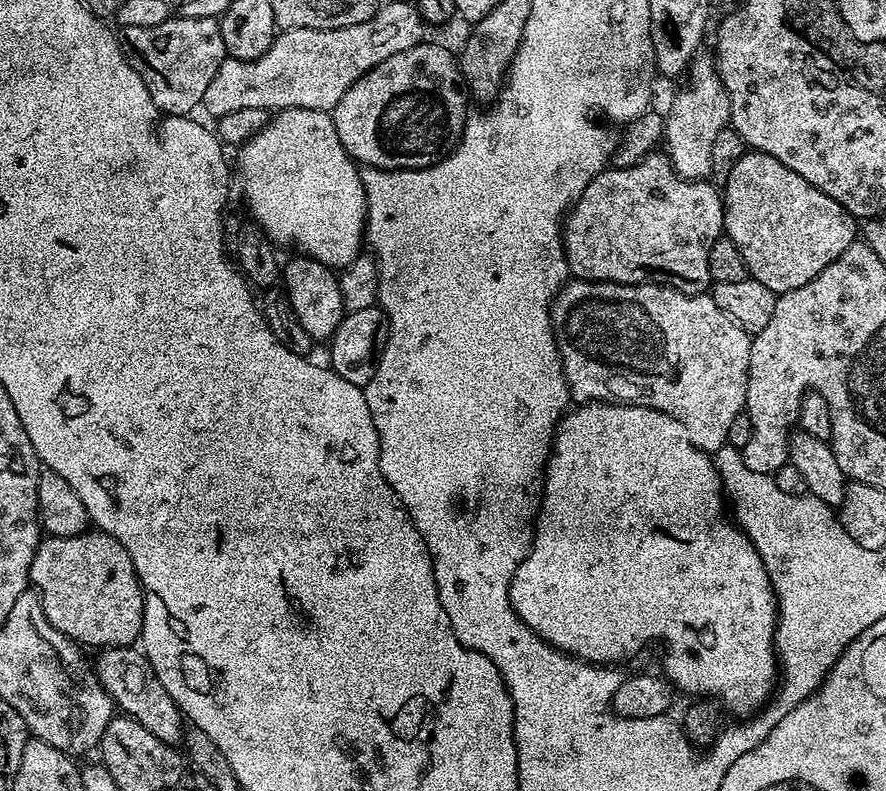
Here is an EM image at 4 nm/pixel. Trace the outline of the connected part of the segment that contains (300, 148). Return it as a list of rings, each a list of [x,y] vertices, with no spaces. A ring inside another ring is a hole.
[[[281,108],[269,119],[264,127],[258,131],[243,144],[239,145],[238,152],[240,157],[234,160],[234,164],[240,167],[240,184],[244,187],[244,200],[248,203],[248,208],[252,211],[255,227],[259,229],[264,236],[272,242],[273,245],[293,244],[296,250],[299,250],[305,256],[311,256],[312,259],[320,261],[321,264],[328,265],[333,270],[343,270],[361,255],[363,245],[366,240],[366,221],[368,219],[368,199],[364,193],[364,181],[362,179],[361,169],[355,160],[349,156],[348,152],[342,146],[338,138],[338,130],[334,130],[334,122],[331,115],[326,112],[312,112],[309,108]]]

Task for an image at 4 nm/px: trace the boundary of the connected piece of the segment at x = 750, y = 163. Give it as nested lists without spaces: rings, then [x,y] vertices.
[[[745,151],[743,157],[732,169],[722,184],[724,202],[724,232],[742,250],[742,258],[746,258],[746,266],[751,279],[762,282],[777,294],[798,290],[798,286],[806,286],[830,262],[839,258],[849,246],[857,243],[857,221],[834,198],[818,190],[802,174],[790,170],[790,166],[782,166],[778,158],[765,152]]]

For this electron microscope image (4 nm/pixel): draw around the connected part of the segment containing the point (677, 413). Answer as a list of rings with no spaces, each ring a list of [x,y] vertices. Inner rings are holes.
[[[583,278],[569,279],[568,283],[561,288],[560,293],[552,301],[552,315],[560,318],[564,316],[564,321],[559,321],[555,329],[556,345],[560,348],[560,365],[564,367],[564,377],[570,389],[570,396],[573,401],[580,402],[585,397],[592,398],[596,388],[600,392],[605,392],[605,397],[615,398],[620,402],[631,402],[633,404],[642,404],[646,408],[656,408],[659,412],[670,414],[678,418],[688,428],[690,440],[695,448],[701,448],[703,452],[714,454],[721,446],[728,442],[730,434],[730,425],[734,418],[745,411],[748,399],[746,390],[748,389],[748,371],[750,370],[750,346],[752,345],[752,336],[745,332],[743,328],[736,325],[733,320],[725,314],[720,307],[712,301],[711,295],[687,296],[684,292],[679,292],[676,288],[667,288],[664,284],[648,284],[641,282],[639,284],[614,284],[607,280],[586,280]]]

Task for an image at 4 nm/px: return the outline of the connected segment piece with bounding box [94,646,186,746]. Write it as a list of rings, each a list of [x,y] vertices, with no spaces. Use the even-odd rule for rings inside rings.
[[[129,646],[103,649],[99,654],[94,672],[115,705],[125,715],[131,716],[146,730],[150,730],[156,738],[161,738],[162,742],[179,745],[185,734],[185,717],[165,686],[158,681],[158,676],[143,651]]]

